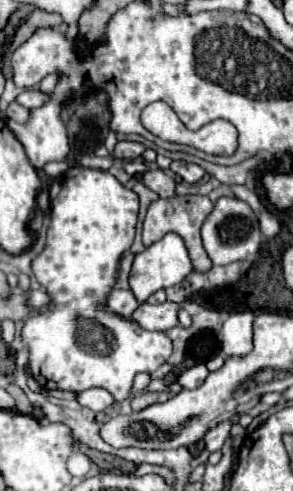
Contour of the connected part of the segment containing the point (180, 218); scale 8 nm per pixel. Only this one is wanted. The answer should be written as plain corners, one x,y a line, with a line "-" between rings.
174,196
174,198
168,198
168,200
156,200
150,204
148,208
148,214
146,214
146,220
144,220
144,244
150,246
154,242
158,242
164,234
168,232
176,232
184,238
186,242
186,248
190,252
190,258
192,258
192,264
194,264
194,270
198,272
206,272
212,262
206,254
206,250
202,248
202,240
200,240
200,226
202,222
206,220
206,216
210,214
212,210
212,202
208,196

